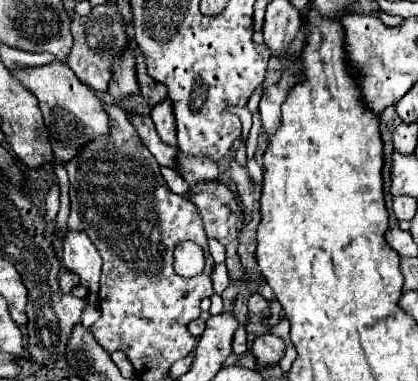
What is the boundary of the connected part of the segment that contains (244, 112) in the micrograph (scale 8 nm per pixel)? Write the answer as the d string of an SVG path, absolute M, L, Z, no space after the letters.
M234 107L234 113L240 117L240 121L242 121L242 139L246 139L248 137L248 131L250 131L250 127L252 127L252 113L248 111L248 107L244 107L244 109L240 109L240 107Z

